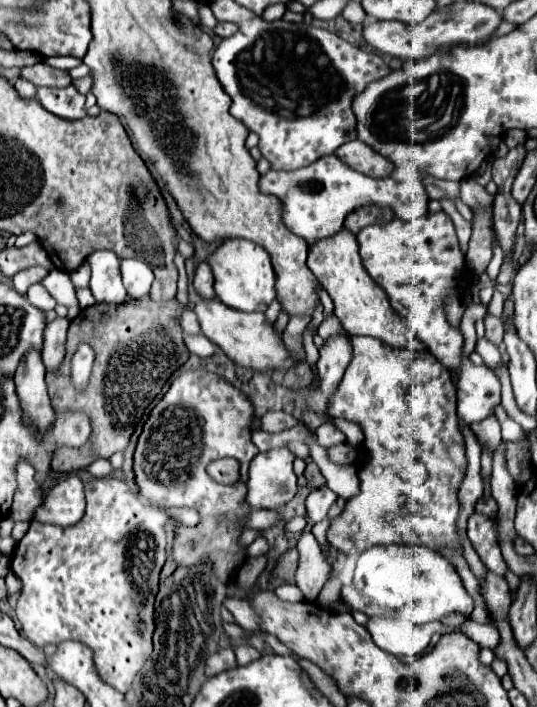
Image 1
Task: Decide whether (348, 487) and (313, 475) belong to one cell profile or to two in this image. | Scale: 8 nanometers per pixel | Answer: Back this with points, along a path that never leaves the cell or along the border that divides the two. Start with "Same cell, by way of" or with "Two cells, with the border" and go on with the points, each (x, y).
Two cells, with the border (311, 460), (321, 469), (322, 475), (326, 478), (326, 484)

